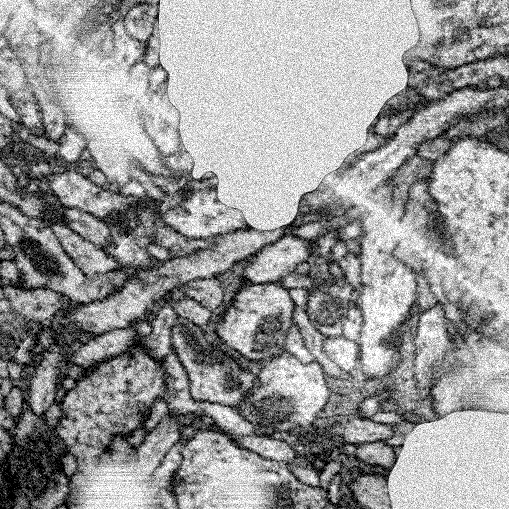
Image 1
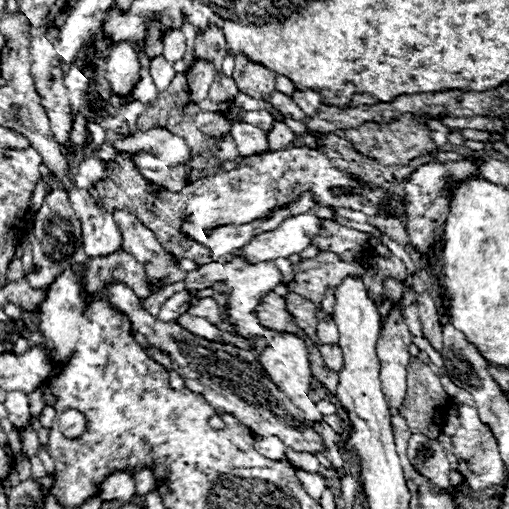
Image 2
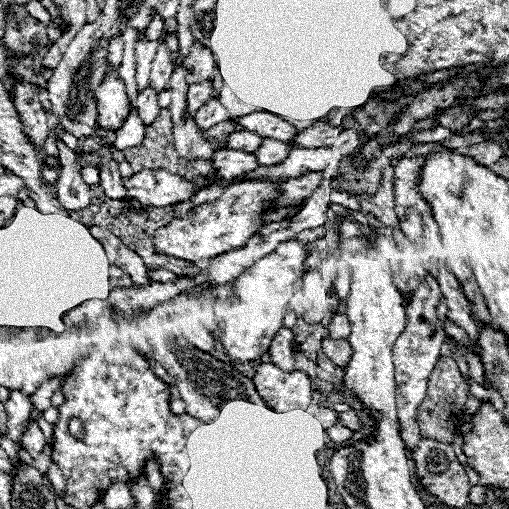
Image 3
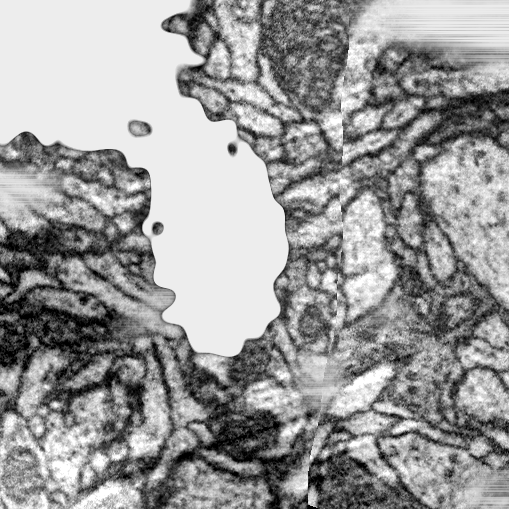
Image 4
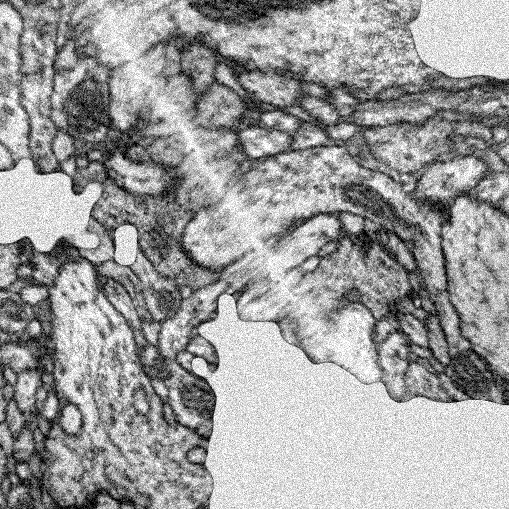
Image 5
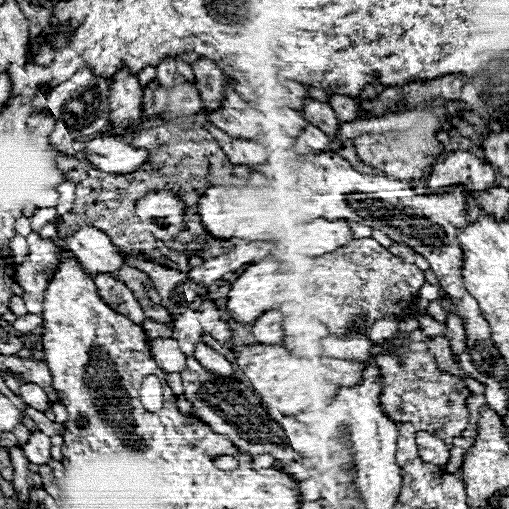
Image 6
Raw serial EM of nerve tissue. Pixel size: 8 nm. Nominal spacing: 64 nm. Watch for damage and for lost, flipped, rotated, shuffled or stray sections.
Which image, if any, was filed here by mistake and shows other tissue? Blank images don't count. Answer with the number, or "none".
none

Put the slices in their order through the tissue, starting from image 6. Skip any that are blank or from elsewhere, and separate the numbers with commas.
6, 5, 2, 3, 1, 4

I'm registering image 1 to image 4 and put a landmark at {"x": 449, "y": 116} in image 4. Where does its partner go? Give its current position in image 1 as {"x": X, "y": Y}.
{"x": 453, "y": 112}

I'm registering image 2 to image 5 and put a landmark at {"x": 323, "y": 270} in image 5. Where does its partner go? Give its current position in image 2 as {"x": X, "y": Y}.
{"x": 320, "y": 266}

